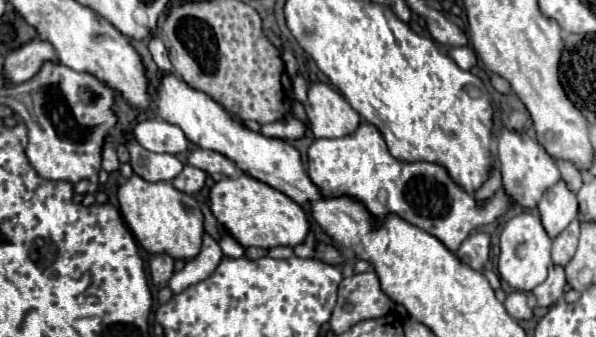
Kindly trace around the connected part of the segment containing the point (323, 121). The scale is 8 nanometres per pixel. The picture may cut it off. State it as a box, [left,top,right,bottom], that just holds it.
[306,82,360,138]

